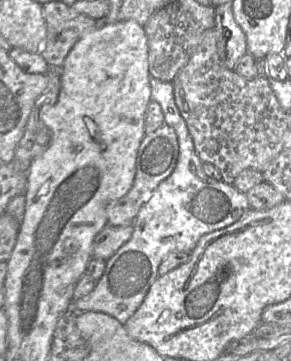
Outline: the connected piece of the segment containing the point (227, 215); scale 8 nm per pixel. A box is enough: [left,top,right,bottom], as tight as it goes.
[73,75,251,325]

